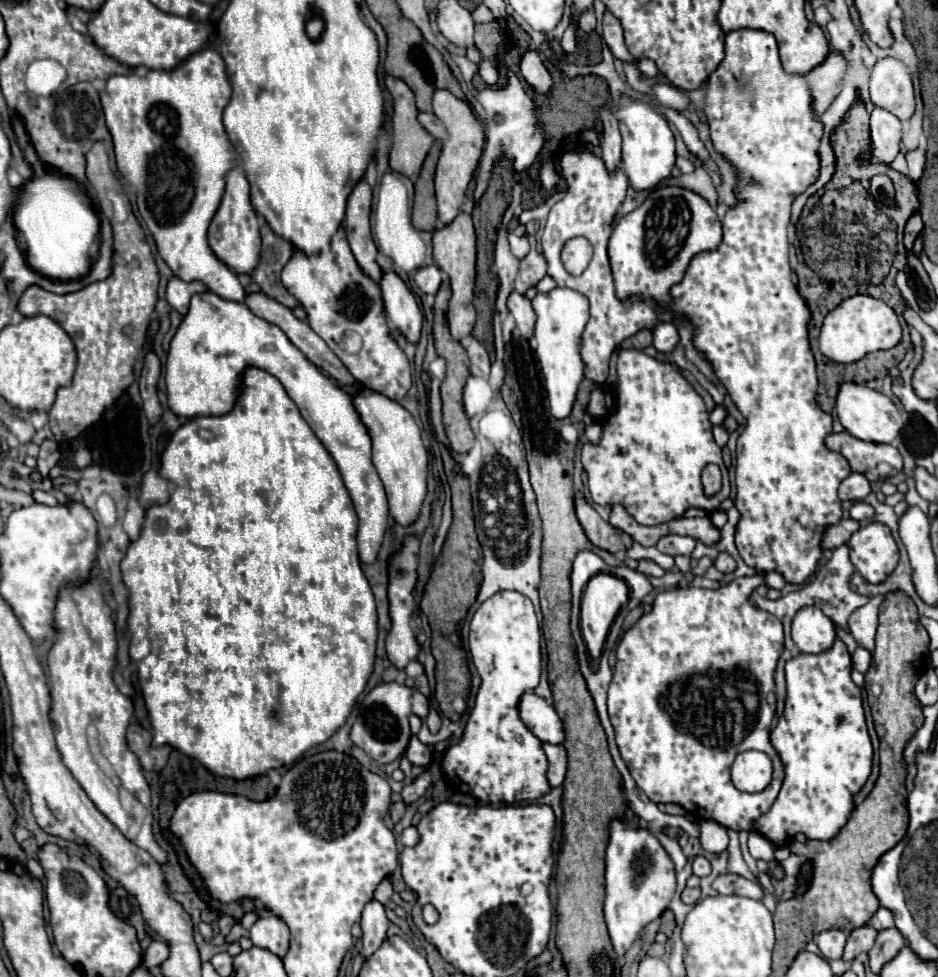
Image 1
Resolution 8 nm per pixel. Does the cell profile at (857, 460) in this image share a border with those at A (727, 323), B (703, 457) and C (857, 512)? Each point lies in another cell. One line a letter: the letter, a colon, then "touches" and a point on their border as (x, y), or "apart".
A: touches (837, 452)
B: apart
C: apart

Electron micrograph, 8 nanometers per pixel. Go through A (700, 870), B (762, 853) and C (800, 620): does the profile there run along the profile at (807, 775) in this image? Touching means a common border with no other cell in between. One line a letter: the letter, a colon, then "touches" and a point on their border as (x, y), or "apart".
A: apart
B: touches (764, 837)
C: touches (817, 653)

